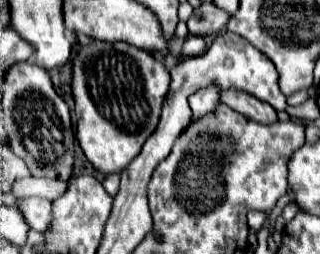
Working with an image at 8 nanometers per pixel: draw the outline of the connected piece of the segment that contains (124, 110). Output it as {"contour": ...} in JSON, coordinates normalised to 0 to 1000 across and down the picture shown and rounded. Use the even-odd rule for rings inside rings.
{"contour":[[[309,154],[247,177],[222,256],[241,555],[309,681],[384,673],[491,500],[503,413],[534,335],[528,280],[466,201],[391,161],[334,169]]]}

